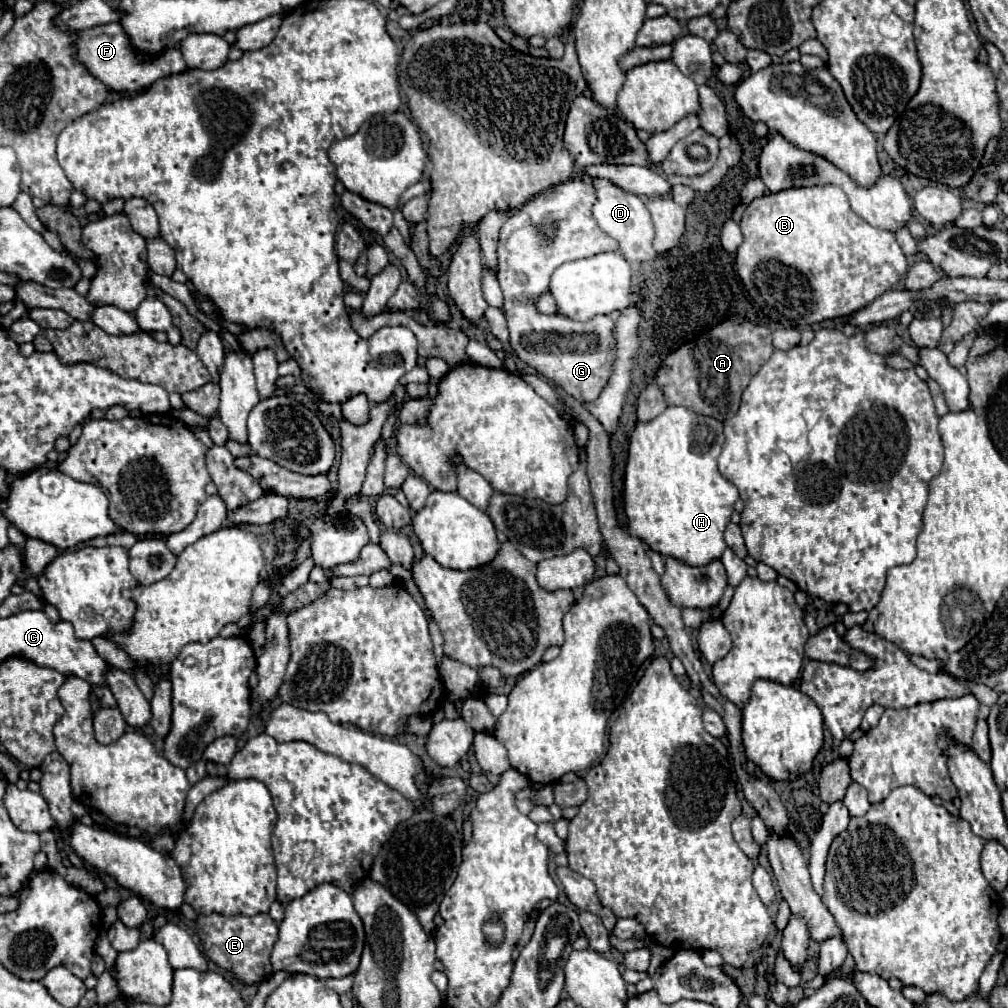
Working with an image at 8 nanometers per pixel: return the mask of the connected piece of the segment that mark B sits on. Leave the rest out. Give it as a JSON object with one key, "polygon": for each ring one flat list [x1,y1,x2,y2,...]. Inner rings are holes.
{"polygon":[[833,184,787,188,755,198,739,224,745,240,737,250,737,274,761,310,771,320,789,328,851,316,855,310,869,306,877,296,891,290,907,272,907,260,895,236,887,230,877,230,859,218,851,210,847,194]]}

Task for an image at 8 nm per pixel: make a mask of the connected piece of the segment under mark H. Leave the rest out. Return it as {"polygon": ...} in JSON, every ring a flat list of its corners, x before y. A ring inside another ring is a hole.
{"polygon":[[669,406,651,422,639,422,631,434,629,458,625,466,625,516,629,534,639,538,647,548,661,556,677,558,687,566,705,566,721,558,727,548,723,532,731,522,733,504,739,490,717,468,717,458,723,450,723,424,715,418,695,414,683,406]]}

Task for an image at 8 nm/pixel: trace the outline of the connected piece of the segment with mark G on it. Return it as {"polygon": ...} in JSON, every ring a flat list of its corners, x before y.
{"polygon":[[587,176,537,194,507,218,497,248,497,280,505,296,501,310,509,324,511,348,523,362,533,366,547,380,563,386,565,392,581,402,593,402,609,378,609,366,613,366,617,348,613,338,615,322,609,316,595,316,581,326,577,320,565,316,539,314,535,310,535,300,547,290,549,278,557,266,617,250,617,242,593,222,593,198,593,184]]}

